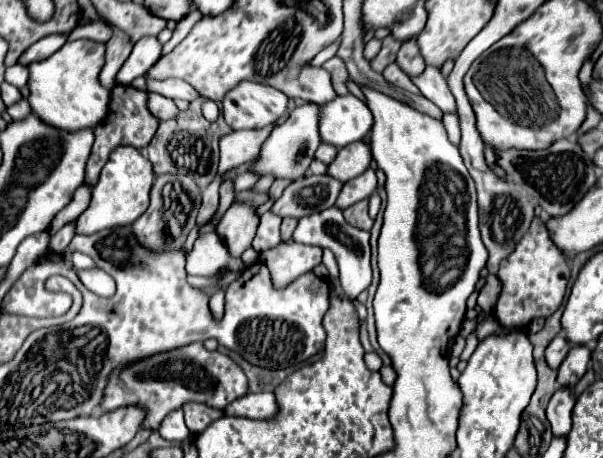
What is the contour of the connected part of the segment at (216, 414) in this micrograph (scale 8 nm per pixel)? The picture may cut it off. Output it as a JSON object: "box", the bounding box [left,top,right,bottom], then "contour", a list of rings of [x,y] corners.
{"box":[184,403,224,433],"contour":[[[186,403],[184,411],[186,411],[186,425],[190,429],[196,429],[196,433],[202,433],[204,427],[208,427],[212,421],[224,415],[224,411],[208,405],[200,405],[200,403]]]}

